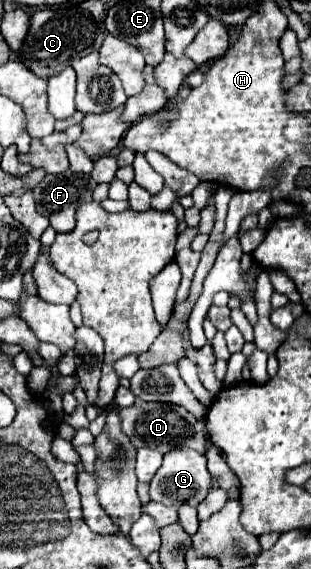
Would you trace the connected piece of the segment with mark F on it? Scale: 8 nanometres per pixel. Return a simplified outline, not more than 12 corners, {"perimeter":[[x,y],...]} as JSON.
{"perimeter":[[84,173],[46,175],[36,209],[58,233],[76,225],[96,181]]}

